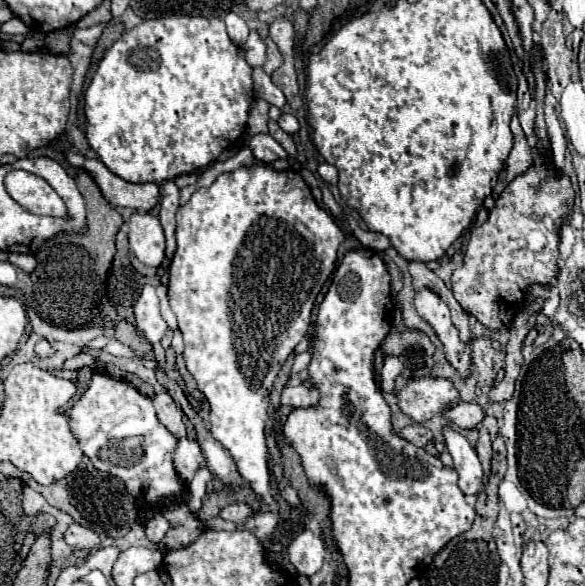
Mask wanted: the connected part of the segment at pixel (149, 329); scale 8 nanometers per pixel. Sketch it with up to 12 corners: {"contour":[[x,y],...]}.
{"contour":[[144,284],[134,306],[138,328],[152,344],[168,326],[160,316],[156,288]]}

